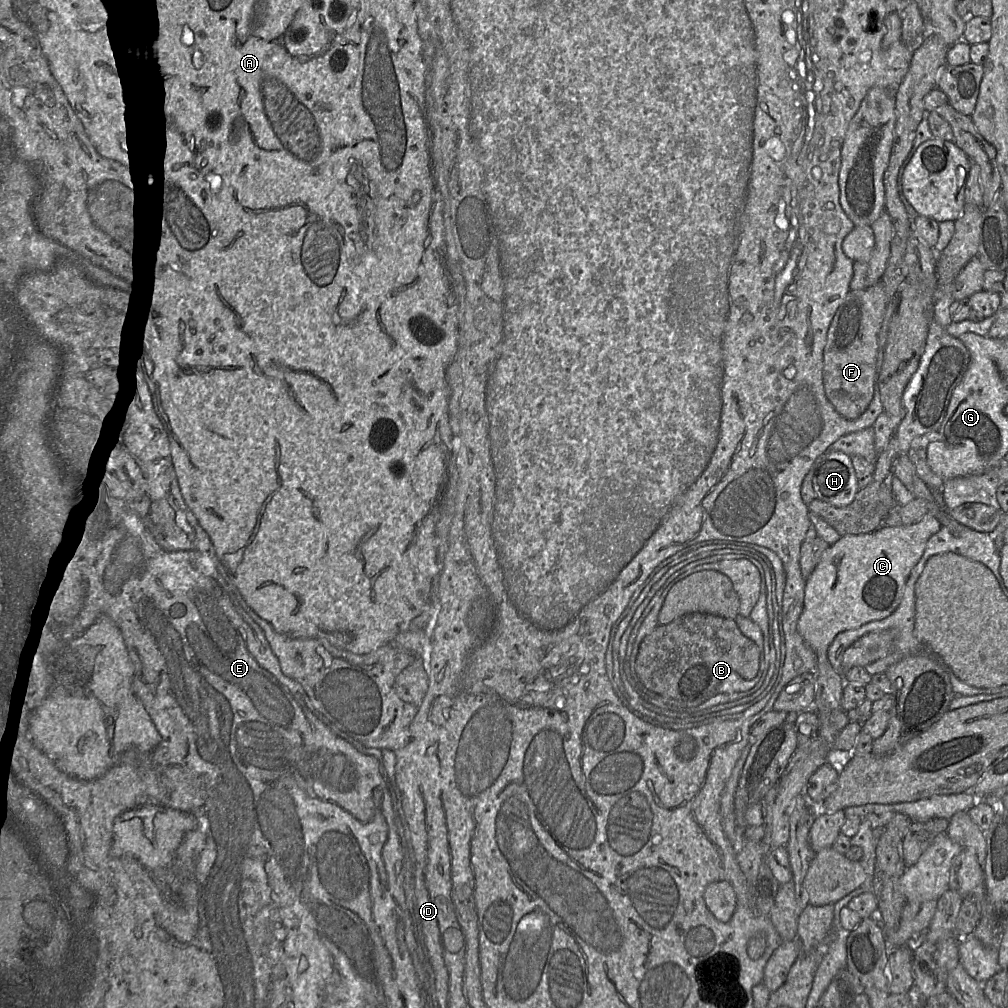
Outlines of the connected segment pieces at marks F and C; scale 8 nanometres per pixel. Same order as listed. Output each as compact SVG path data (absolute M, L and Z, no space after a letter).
M882 281L864 290L850 290L829 326L823 350L823 386L829 402L848 420L859 418L873 398L878 335L887 304Z
M926 513L919 521L909 525L882 525L870 533L841 536L829 545L805 581L804 606L797 625L798 632L815 654L827 654L829 645L840 632L891 615L901 601L907 578L922 556L928 539L940 528L937 518Z

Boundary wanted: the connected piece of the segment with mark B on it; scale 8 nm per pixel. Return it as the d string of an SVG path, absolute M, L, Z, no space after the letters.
M689 613L671 623L657 625L644 638L635 662L635 672L648 690L687 708L695 708L719 693L736 694L733 697L743 698L762 679L759 668L760 650L743 635L735 620L706 613Z

